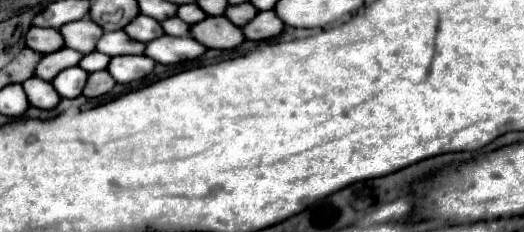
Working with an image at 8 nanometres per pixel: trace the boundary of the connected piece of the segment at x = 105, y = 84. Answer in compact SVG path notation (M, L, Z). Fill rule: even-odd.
M106 70L92 72L92 74L88 76L88 82L86 82L86 86L84 86L82 94L84 94L84 96L88 96L88 98L102 96L102 94L110 92L114 84L116 84L116 82L114 82L114 78L112 78L112 76L110 76Z

